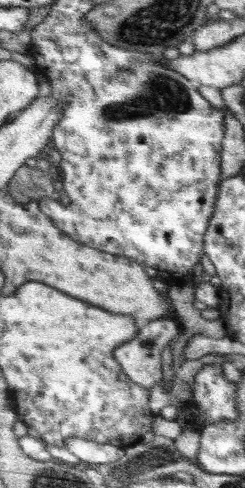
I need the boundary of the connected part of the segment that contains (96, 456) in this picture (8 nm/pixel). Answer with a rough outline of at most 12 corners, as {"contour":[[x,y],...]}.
{"contour":[[82,438],[65,448],[88,464],[115,462],[124,449]]}

